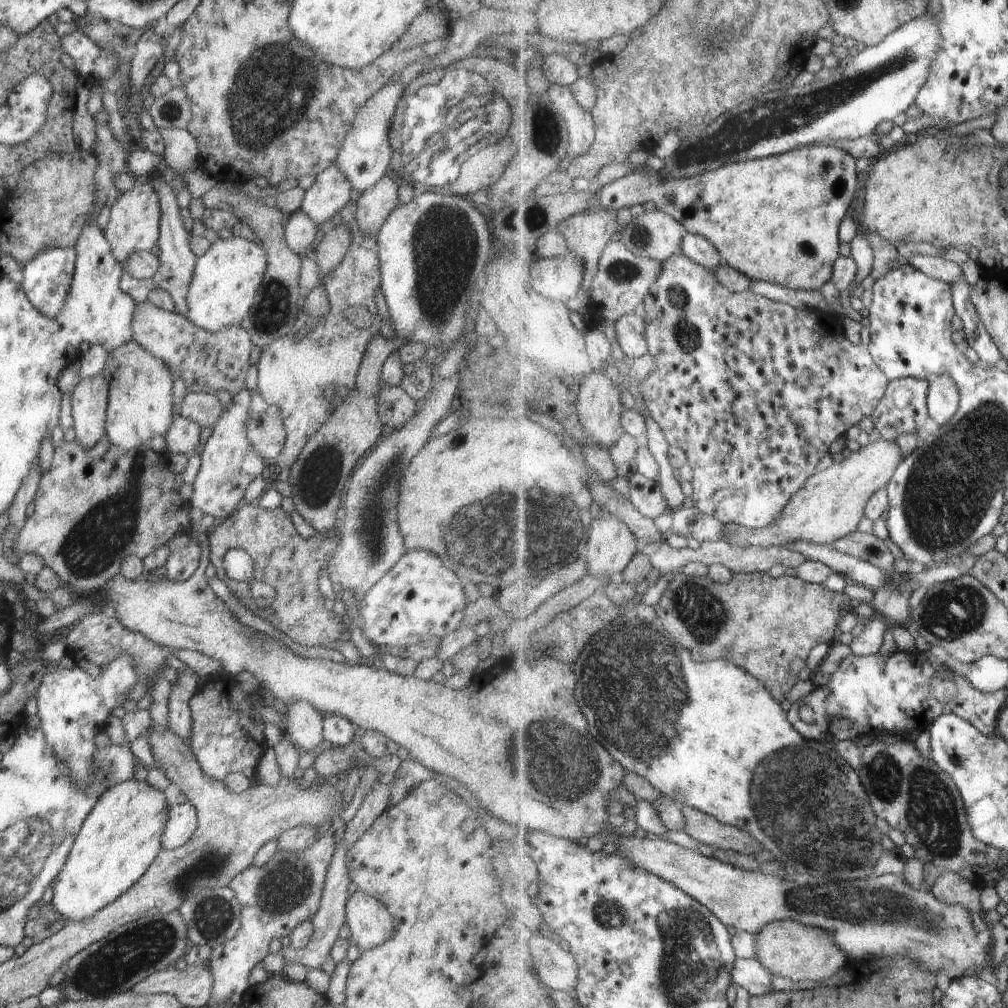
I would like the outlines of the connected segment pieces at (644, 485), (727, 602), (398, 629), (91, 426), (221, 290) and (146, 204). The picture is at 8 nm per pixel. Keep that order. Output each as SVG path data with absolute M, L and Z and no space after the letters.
M639 470L631 473L629 480L630 498L642 514L655 519L671 512L666 495L658 481L650 480L650 477Z
M678 572L655 606L658 619L680 642L693 652L699 663L708 660L733 660L758 677L782 702L798 684L802 670L808 666L810 652L820 643L832 644L846 610L848 597L823 584L809 583L799 576L774 578L768 573L740 573L727 583L716 582L708 575L693 576Z
M407 549L400 560L389 568L358 603L359 618L356 621L364 636L374 646L406 648L430 639L440 640L465 624L464 608L467 606L467 598L460 584L462 582L441 563L438 555L426 549Z
M103 376L81 379L71 394L75 438L91 447L105 435L109 381Z
M236 235L229 239L220 237L210 245L206 254L197 257L187 294L186 318L211 333L239 326L258 294L266 269L266 249L260 241Z
M145 178L138 180L135 187L123 192L111 206L109 223L104 230L104 236L111 246L114 258L125 264L127 256L132 255L133 252L151 252L159 241L160 219L161 208L154 187Z

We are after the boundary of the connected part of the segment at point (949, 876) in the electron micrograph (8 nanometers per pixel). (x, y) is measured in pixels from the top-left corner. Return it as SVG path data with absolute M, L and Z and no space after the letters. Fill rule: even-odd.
M945 872L931 890L941 901L969 908L973 912L976 928L980 931L988 929L984 916L982 916L981 888L972 884L960 873Z

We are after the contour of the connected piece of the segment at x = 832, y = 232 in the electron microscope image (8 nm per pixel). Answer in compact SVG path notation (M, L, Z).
M816 144L812 147L804 147L800 149L792 149L781 155L771 156L765 159L756 159L753 161L744 161L739 163L725 164L713 171L708 171L696 176L684 177L681 179L665 179L661 171L651 171L645 174L640 168L632 173L614 181L610 185L602 186L602 189L597 197L594 198L590 209L603 206L606 208L620 209L624 206L631 206L634 210L644 207L656 207L668 214L674 216L678 222L681 222L690 233L706 236L710 242L713 242L718 250L722 253L723 260L731 264L734 268L747 274L753 280L770 281L776 284L781 284L793 289L818 290L822 288L826 282L833 279L835 273L835 264L841 258L840 255L840 226L844 222L844 218L848 216L854 198L858 194L858 186L860 186L860 172L858 172L858 164L850 151L841 149L834 144Z

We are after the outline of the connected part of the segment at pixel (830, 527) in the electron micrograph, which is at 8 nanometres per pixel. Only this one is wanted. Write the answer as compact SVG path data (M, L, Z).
M879 439L846 457L839 463L810 478L807 485L794 495L786 506L782 518L765 529L751 529L730 523L729 538L732 545L749 547L784 547L790 541L807 540L819 545L832 545L840 539L858 531L860 522L866 516L870 499L880 489L886 489L904 462L902 448L898 441Z

